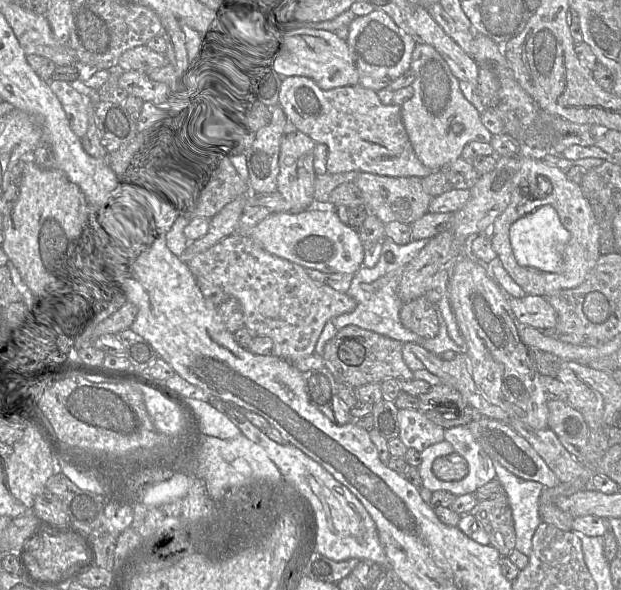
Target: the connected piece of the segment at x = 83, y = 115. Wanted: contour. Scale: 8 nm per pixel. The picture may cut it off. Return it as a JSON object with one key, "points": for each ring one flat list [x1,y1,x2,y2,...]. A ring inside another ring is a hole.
{"points":[[52,79,49,86,69,118,73,132,82,138,89,123,87,101,84,96,67,81]]}

